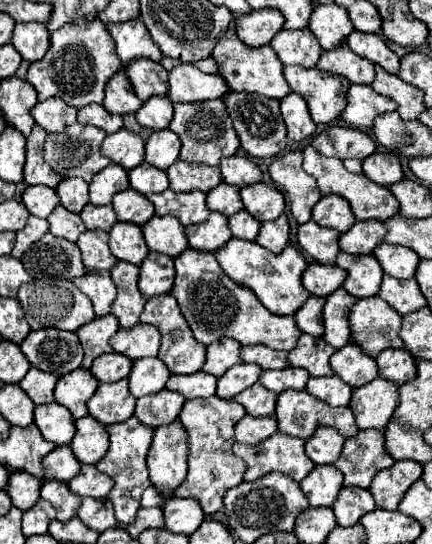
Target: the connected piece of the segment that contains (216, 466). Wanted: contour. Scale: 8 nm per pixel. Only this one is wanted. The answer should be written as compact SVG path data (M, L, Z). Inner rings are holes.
M219 396L185 400L185 406L179 414L187 434L189 434L189 470L185 480L179 484L177 496L197 498L205 514L215 514L223 510L223 496L227 490L243 482L247 464L231 452L235 442L235 424L245 416L245 408L235 400L221 400Z

